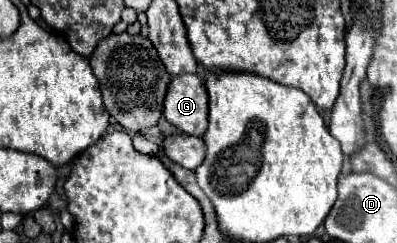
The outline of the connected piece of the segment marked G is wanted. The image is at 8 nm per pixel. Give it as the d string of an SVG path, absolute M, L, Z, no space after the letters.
M197 73L171 77L163 101L165 119L187 135L201 137L207 127L207 89Z

